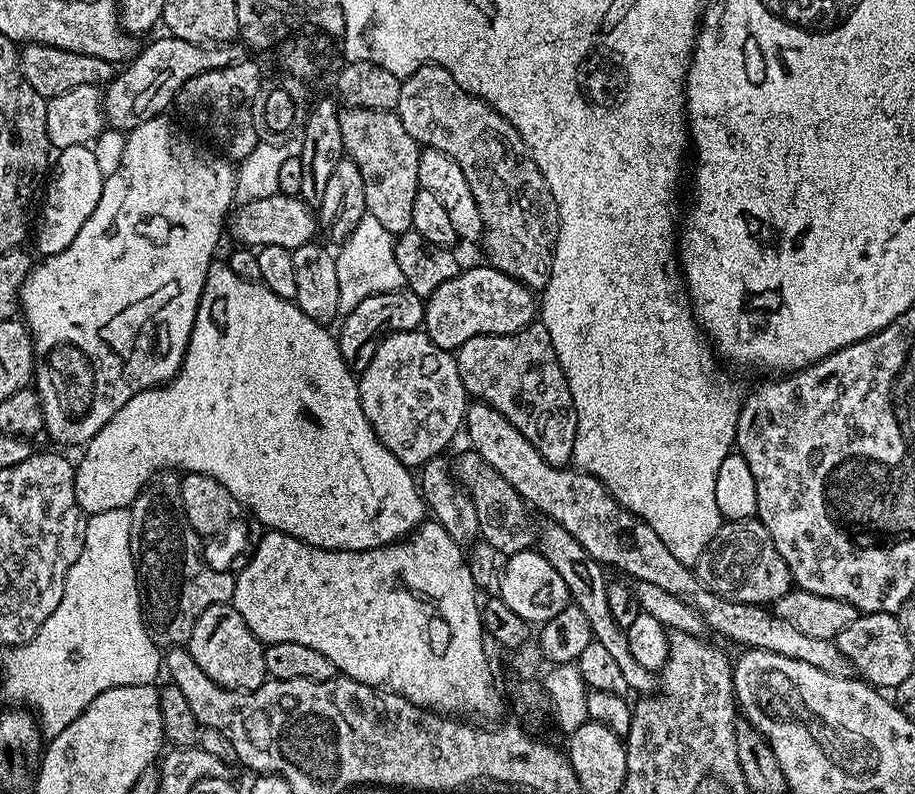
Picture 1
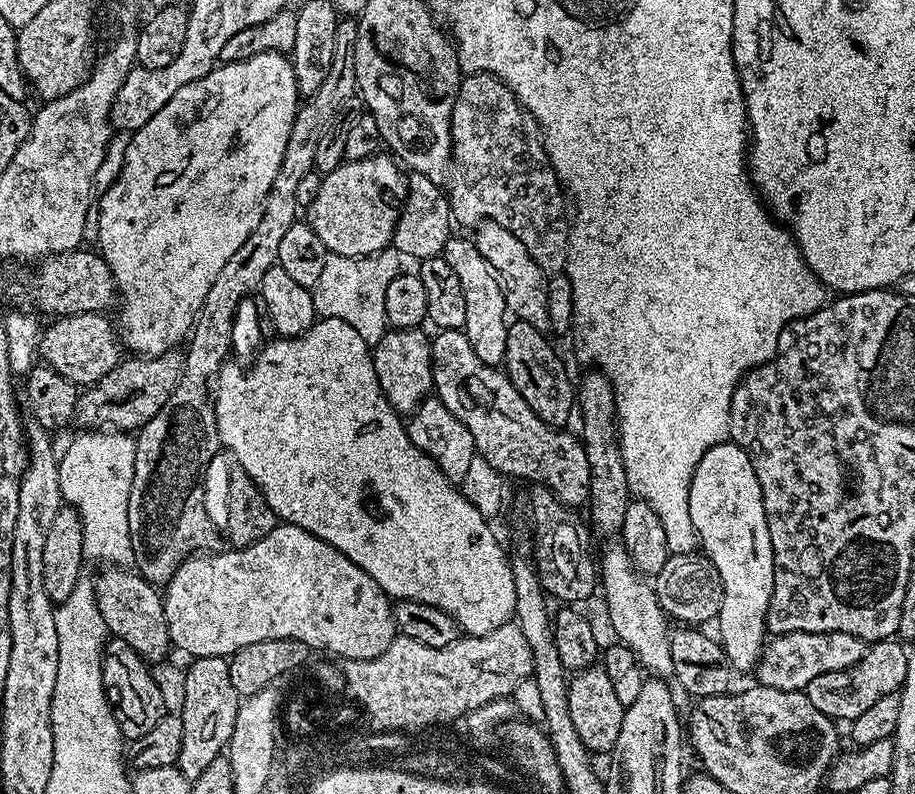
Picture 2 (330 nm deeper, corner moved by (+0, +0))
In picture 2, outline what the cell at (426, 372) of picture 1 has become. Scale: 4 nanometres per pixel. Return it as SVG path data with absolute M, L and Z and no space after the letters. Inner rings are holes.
M423 327L389 330L371 349L374 374L378 374L382 394L401 414L411 413L433 391L432 346L429 333L424 331Z

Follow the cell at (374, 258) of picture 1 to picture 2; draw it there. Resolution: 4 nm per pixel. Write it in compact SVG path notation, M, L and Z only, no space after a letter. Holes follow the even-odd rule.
M392 250L367 258L328 255L318 282L310 289L317 317L342 318L342 322L358 330L362 342L376 345L390 328L386 318L386 290L401 271L400 263L401 257Z

